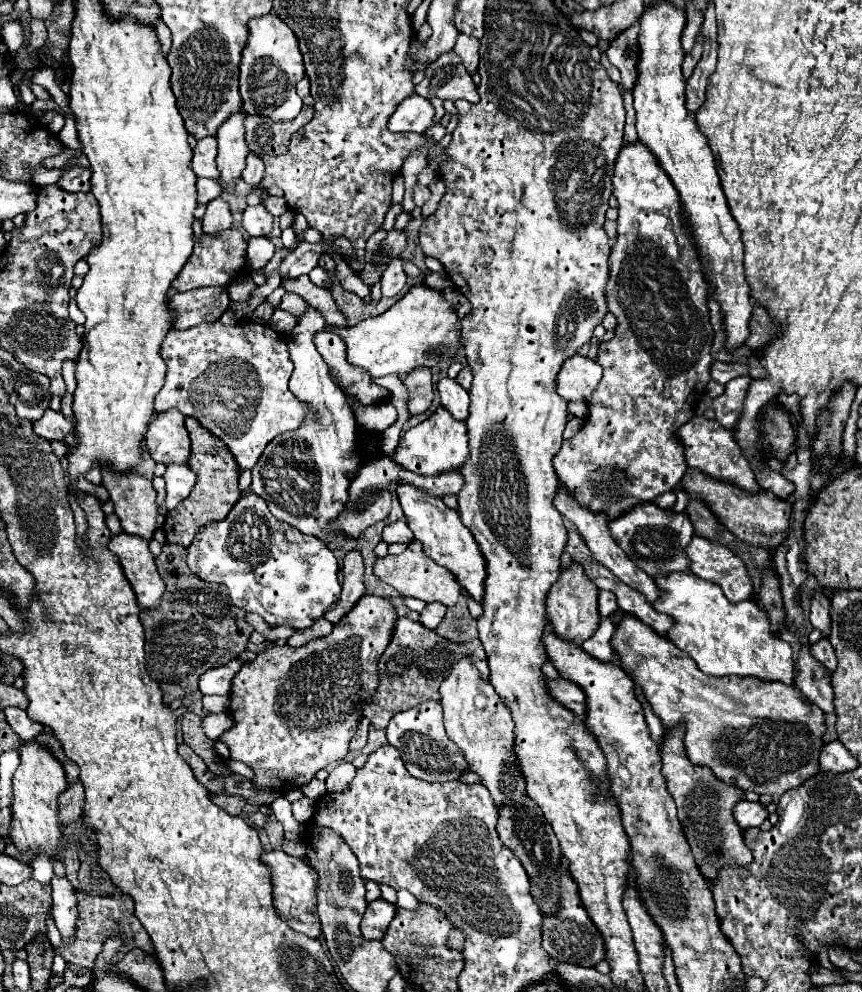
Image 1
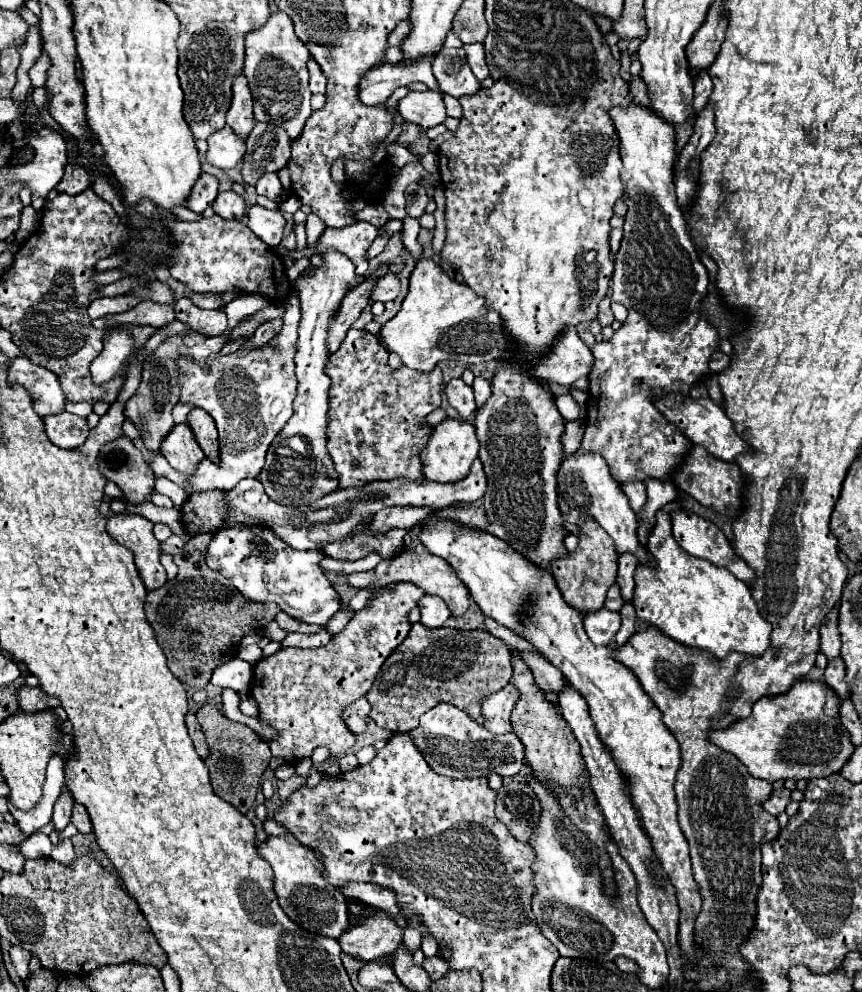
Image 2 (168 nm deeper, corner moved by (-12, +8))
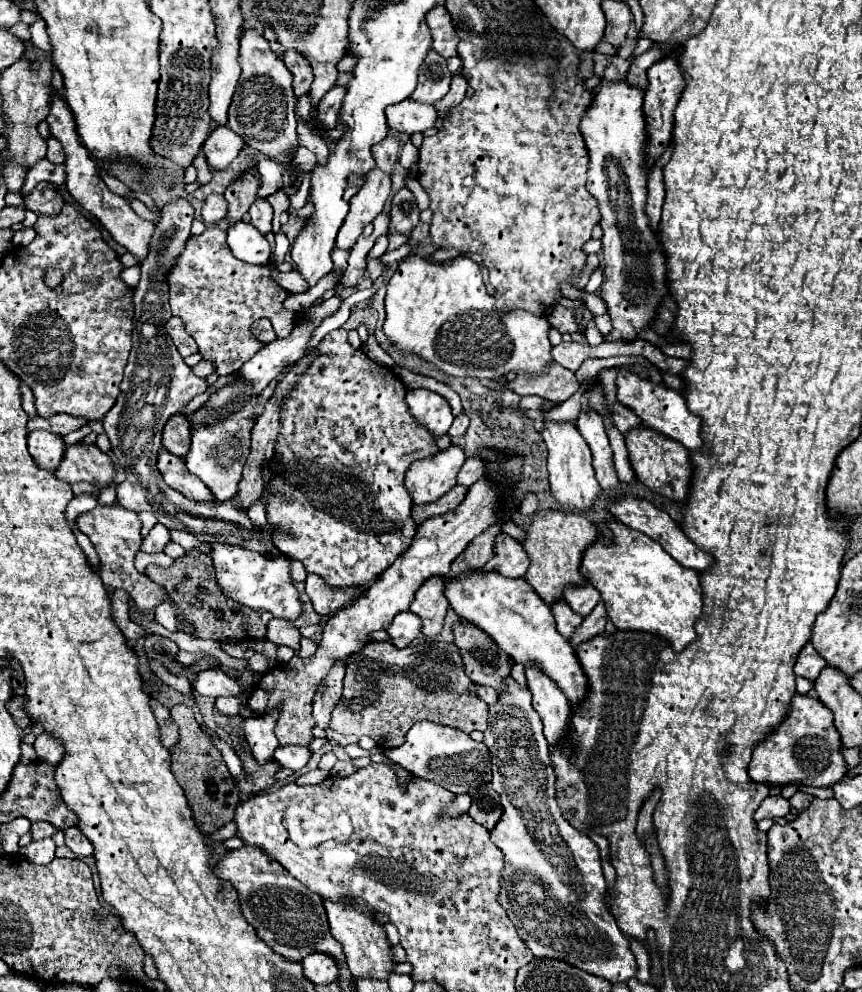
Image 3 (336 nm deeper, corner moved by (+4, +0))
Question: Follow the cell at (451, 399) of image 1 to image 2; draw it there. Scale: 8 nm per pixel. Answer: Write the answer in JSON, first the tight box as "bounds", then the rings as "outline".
{"bounds":[446,378,476,418],"outline":[[[460,378],[456,380],[450,380],[446,384],[446,398],[448,398],[448,404],[462,416],[462,418],[468,418],[470,414],[476,412],[476,404],[474,404],[474,392],[468,384],[464,384]]]}

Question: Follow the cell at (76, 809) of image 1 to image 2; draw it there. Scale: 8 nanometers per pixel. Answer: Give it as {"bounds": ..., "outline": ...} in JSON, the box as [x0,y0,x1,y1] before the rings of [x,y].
{"bounds":[72,804,92,834],"outline":[[[74,804],[74,812],[72,812],[72,824],[78,828],[78,832],[82,834],[90,834],[92,832],[92,822],[90,816],[86,812],[86,808],[82,804]]]}

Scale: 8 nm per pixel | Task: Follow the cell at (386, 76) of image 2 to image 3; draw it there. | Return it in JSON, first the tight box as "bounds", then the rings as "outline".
{"bounds":[316,86,346,128],"outline":[[[334,86],[328,92],[328,96],[322,98],[318,112],[316,112],[316,120],[318,120],[320,128],[334,128],[338,124],[340,104],[344,100],[344,92],[346,92],[346,86]]]}

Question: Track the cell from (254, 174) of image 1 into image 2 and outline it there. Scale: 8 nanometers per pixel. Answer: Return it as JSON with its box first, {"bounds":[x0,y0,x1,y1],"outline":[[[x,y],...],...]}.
{"bounds":[256,172,284,206],"outline":[[[272,172],[272,174],[264,174],[260,180],[258,180],[258,184],[256,184],[256,192],[260,194],[260,196],[266,196],[266,198],[270,198],[270,200],[274,200],[278,206],[282,206],[284,204],[284,188],[282,188],[282,184],[280,184],[280,180],[278,180],[278,176]]]}

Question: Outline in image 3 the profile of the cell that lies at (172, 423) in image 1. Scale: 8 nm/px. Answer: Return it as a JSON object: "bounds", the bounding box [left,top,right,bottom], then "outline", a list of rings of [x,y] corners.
{"bounds":[158,450,214,500],"outline":[[[160,450],[158,454],[158,470],[168,486],[182,492],[184,496],[192,500],[214,500],[214,496],[208,492],[204,484],[196,476],[192,476],[184,464],[184,458],[178,458],[170,454],[168,450]]]}

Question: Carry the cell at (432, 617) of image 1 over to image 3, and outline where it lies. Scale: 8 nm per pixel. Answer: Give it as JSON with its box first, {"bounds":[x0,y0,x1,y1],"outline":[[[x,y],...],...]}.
{"bounds":[388,610,420,648],"outline":[[[410,610],[406,612],[398,612],[392,620],[392,624],[388,626],[388,634],[390,634],[390,640],[398,646],[398,648],[404,648],[404,646],[410,646],[410,642],[420,636],[420,616],[412,614]]]}

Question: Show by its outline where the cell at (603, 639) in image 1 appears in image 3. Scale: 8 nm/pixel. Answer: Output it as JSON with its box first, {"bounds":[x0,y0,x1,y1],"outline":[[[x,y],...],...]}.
{"bounds":[552,600,584,638],"outline":[[[560,600],[552,606],[552,614],[556,618],[556,628],[564,638],[572,638],[576,628],[584,622],[584,616],[580,616],[578,612],[572,612],[572,608],[568,608],[568,604],[564,600]]]}

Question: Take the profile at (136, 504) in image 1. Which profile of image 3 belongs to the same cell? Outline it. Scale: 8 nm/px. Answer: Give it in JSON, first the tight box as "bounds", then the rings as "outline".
{"bounds":[56,446,116,488],"outline":[[[68,446],[60,468],[56,468],[56,476],[68,484],[88,482],[96,488],[106,488],[114,484],[116,466],[96,446]]]}

